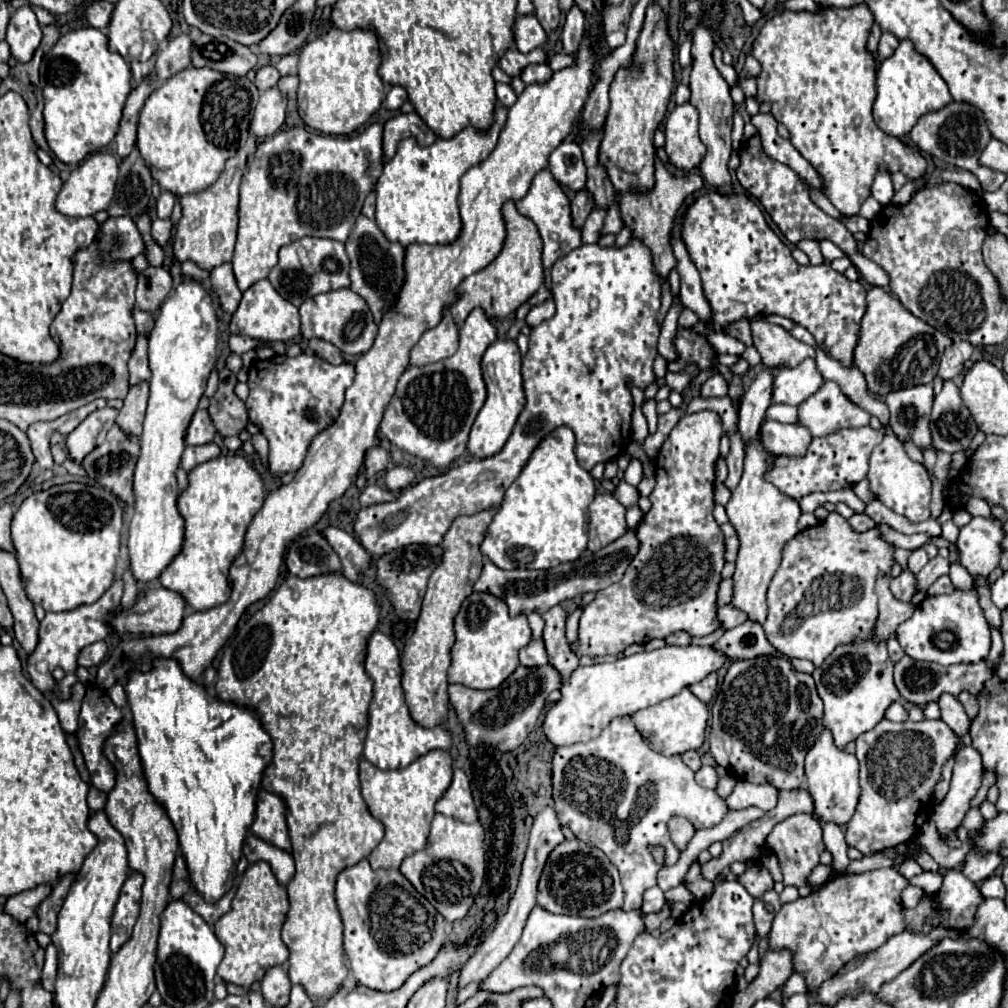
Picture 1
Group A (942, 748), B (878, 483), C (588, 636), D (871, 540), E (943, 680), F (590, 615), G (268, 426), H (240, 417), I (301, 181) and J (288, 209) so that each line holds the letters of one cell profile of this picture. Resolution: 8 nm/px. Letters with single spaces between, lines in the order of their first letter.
A
B
C F
D
E
G
H
I J

